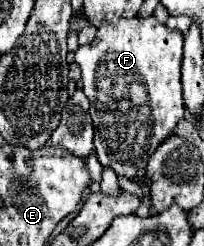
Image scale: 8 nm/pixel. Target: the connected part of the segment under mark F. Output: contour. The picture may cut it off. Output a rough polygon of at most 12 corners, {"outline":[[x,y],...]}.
{"outline":[[103,25],[75,51],[95,155],[123,177],[185,117],[183,35]]}

